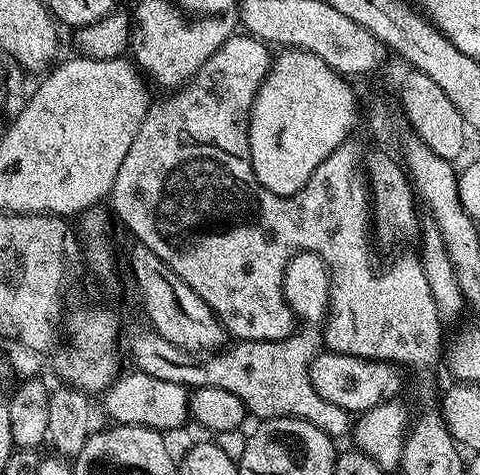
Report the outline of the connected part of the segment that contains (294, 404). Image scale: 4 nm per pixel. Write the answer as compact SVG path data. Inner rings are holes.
M302 330L285 338L283 342L239 342L235 341L229 348L223 348L217 352L211 352L205 356L186 354L180 348L168 344L168 340L161 338L159 334L145 332L138 334L130 342L130 358L133 369L143 370L148 376L156 376L156 380L172 380L176 384L193 388L207 386L208 388L224 388L232 392L232 396L239 398L246 405L255 419L267 418L299 418L316 428L320 428L332 439L341 440L349 435L352 430L352 416L344 408L336 408L336 404L328 404L316 388L312 388L310 379L310 361L320 350L320 334L314 330Z

